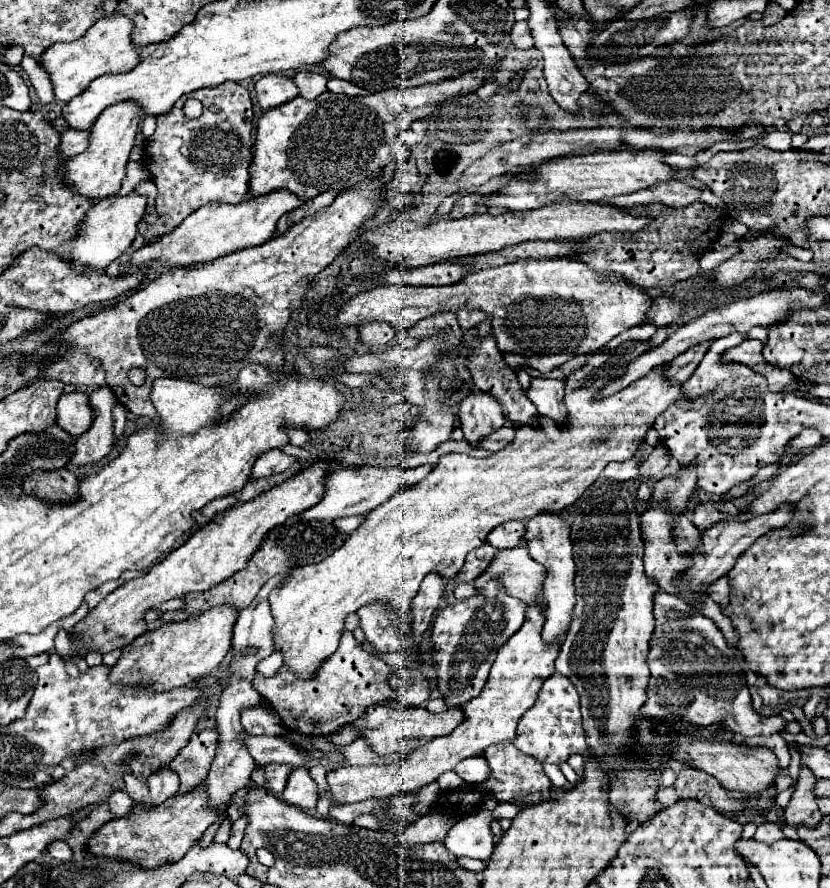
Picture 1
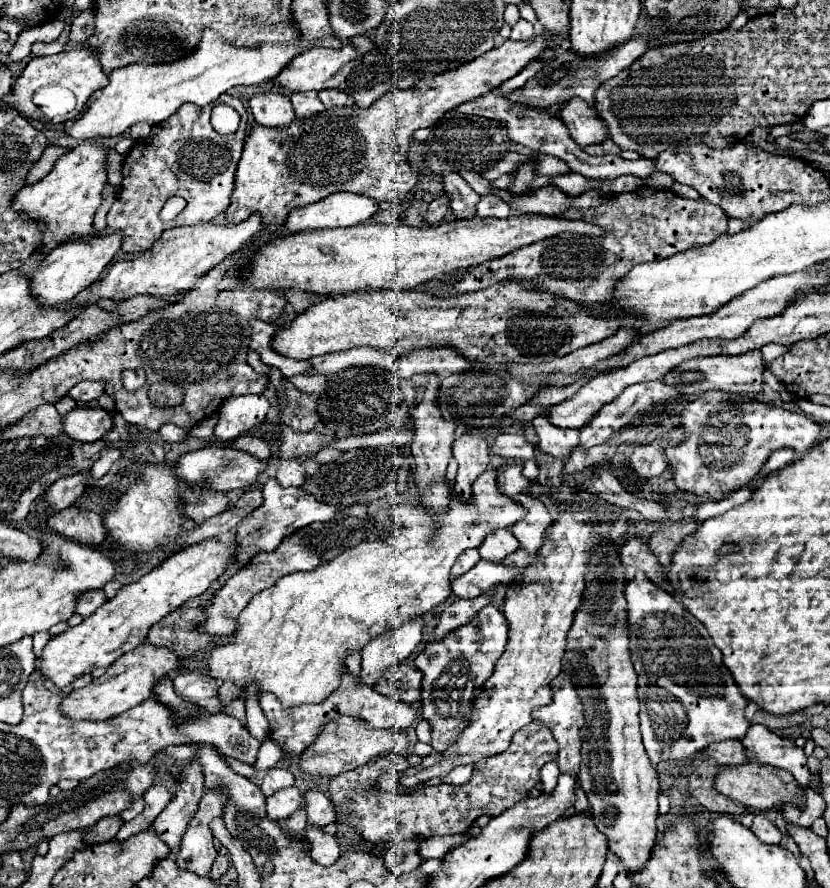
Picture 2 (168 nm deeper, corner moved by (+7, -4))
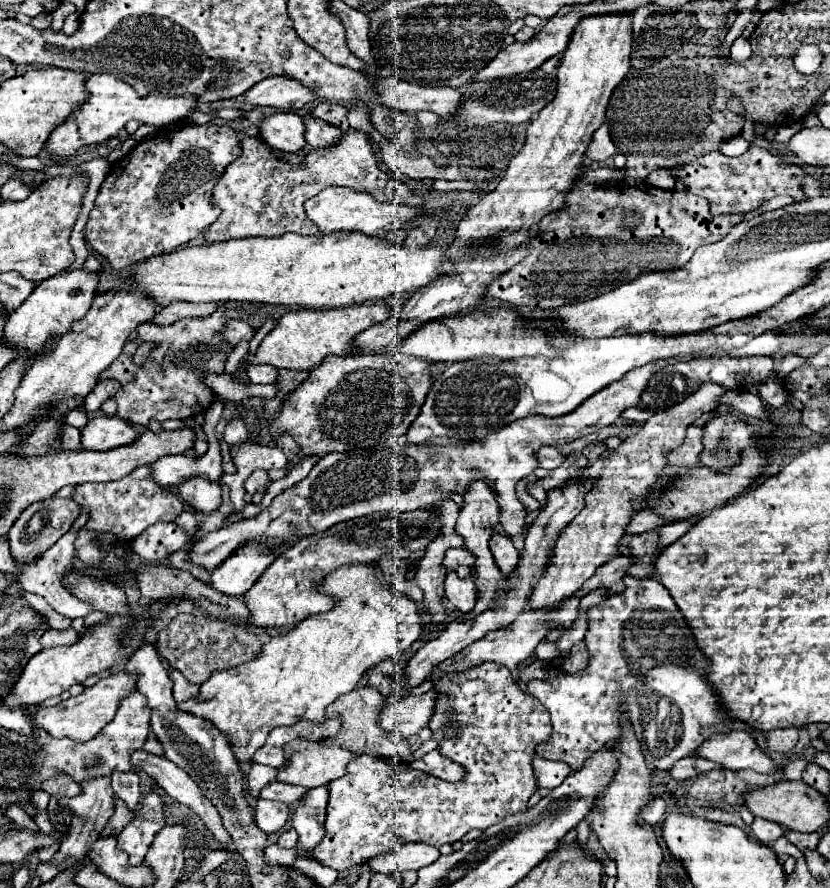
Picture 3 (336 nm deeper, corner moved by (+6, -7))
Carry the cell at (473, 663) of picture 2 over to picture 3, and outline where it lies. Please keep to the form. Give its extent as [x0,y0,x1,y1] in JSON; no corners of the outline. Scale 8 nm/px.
[313,662,549,872]

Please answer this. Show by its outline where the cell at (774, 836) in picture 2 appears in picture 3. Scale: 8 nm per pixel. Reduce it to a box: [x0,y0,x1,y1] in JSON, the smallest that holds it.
[751,818,783,842]

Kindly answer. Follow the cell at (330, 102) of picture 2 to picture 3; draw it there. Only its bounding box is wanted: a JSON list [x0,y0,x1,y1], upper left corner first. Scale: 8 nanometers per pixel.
[311,104,349,132]

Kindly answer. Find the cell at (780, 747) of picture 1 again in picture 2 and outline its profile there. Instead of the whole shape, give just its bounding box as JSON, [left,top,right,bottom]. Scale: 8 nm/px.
[708,741,748,765]

